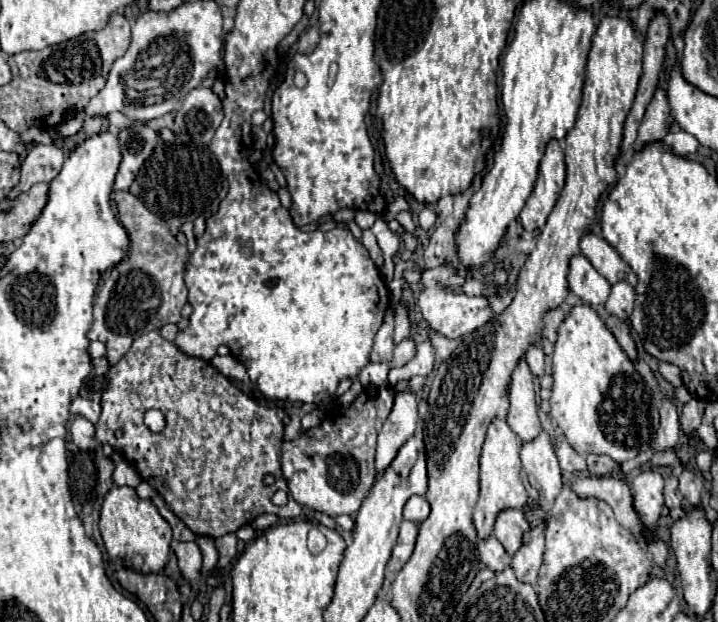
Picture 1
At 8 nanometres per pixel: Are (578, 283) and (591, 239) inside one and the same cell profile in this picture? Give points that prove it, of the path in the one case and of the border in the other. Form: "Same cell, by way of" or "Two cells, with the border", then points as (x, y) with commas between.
Two cells, with the border (581, 254), (589, 259), (591, 265), (612, 286)

